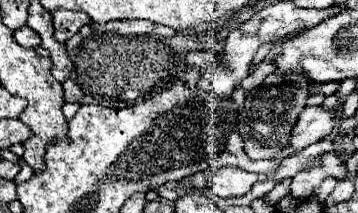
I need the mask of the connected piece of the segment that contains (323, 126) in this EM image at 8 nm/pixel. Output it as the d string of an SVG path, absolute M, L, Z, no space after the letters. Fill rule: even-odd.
M308 105L298 117L298 123L290 137L290 151L304 149L324 137L328 137L334 131L336 125L336 111L324 109L322 105Z

